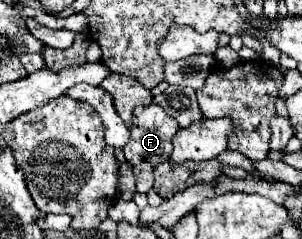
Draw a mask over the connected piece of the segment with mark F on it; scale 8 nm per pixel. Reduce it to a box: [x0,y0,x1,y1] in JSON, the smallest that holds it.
[124,105,180,167]

